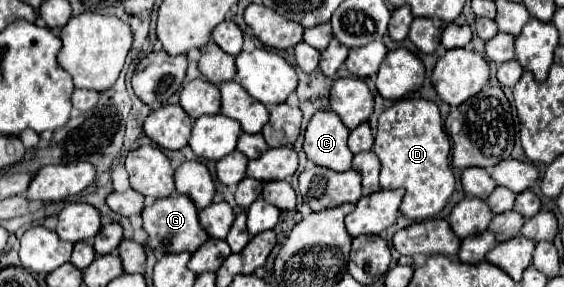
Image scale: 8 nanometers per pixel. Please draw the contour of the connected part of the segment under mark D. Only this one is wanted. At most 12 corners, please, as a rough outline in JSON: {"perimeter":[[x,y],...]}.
{"perimeter":[[399,100],[379,116],[381,188],[437,216],[455,190],[439,108]]}

